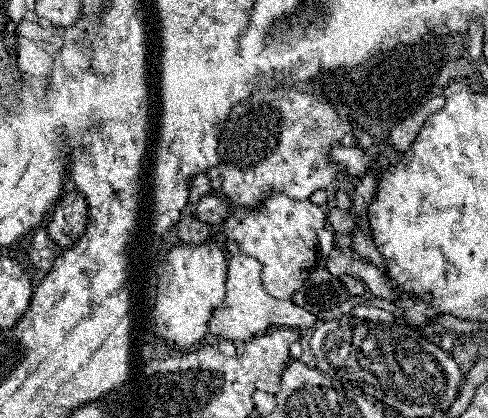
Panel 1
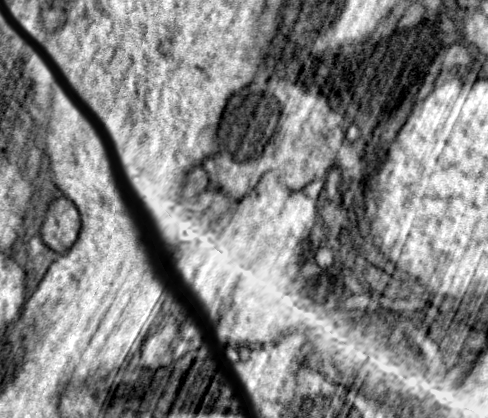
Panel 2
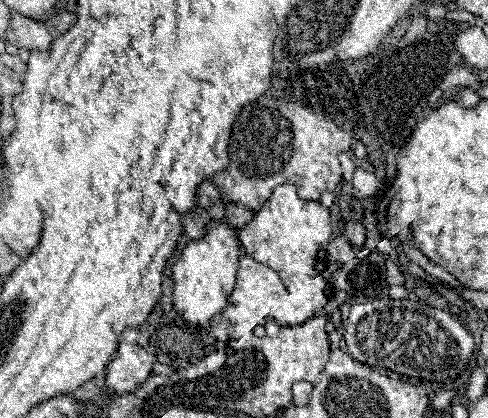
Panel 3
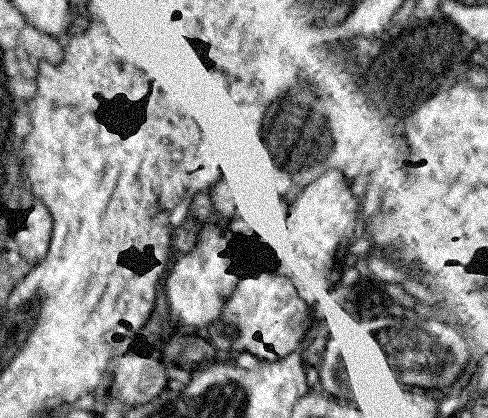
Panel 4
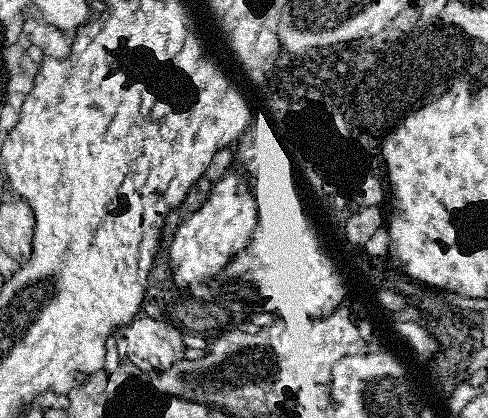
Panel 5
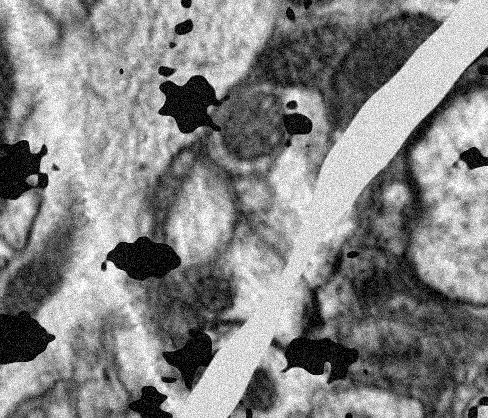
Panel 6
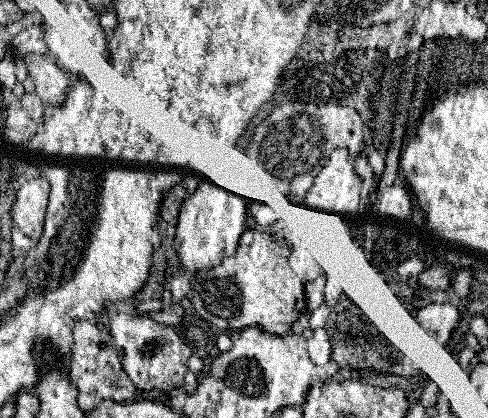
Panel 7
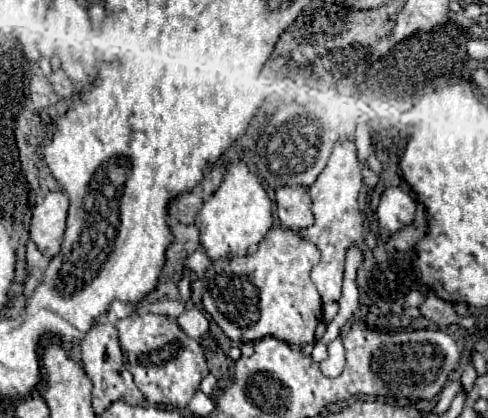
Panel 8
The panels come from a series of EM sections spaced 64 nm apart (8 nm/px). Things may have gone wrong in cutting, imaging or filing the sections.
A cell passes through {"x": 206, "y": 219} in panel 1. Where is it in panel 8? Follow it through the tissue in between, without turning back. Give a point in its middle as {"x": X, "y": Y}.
{"x": 294, "y": 204}

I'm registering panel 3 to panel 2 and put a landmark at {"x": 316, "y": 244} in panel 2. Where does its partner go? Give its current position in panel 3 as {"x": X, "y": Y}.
{"x": 328, "y": 258}

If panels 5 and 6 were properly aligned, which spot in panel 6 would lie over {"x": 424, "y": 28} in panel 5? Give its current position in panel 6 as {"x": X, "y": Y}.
{"x": 393, "y": 17}

